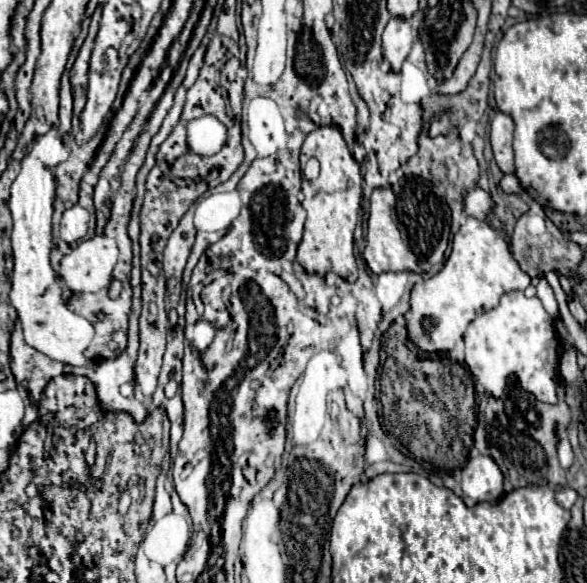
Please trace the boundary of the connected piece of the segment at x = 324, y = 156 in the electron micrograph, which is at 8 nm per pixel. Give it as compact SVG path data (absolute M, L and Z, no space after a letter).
M322 126L310 132L300 150L300 164L304 166L308 158L320 162L320 174L314 182L302 180L302 208L306 210L304 236L298 244L296 262L308 274L328 274L334 272L346 282L356 282L358 270L354 260L354 228L358 220L358 208L362 200L362 176L360 164L350 156L342 134L334 126Z

